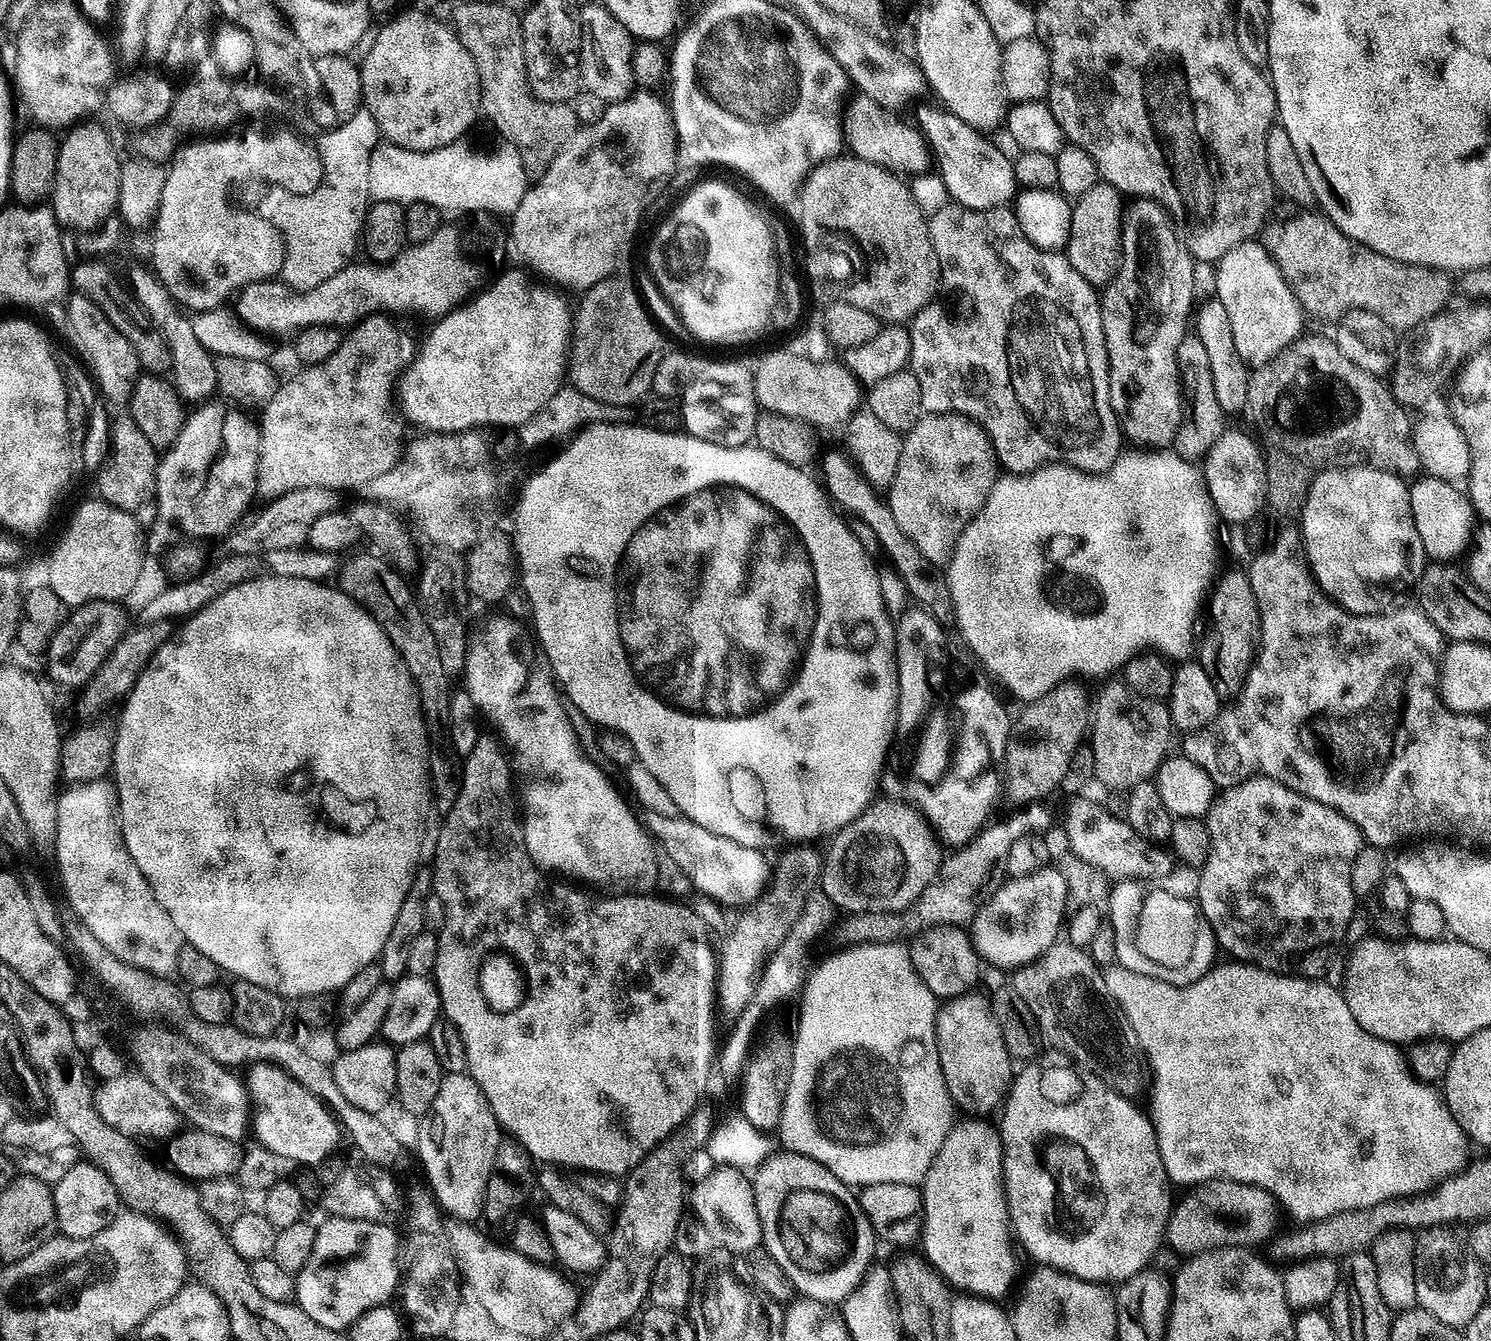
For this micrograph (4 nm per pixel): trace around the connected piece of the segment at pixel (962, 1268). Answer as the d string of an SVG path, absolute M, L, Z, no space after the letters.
M964 1118L964 1121L957 1123L948 1132L946 1142L942 1142L942 1150L934 1158L928 1173L924 1175L922 1181L922 1195L924 1198L924 1226L920 1229L918 1237L919 1243L924 1243L922 1256L930 1265L933 1272L940 1275L945 1284L951 1286L957 1293L969 1296L983 1296L985 1300L993 1302L1003 1301L1003 1296L1012 1288L1012 1279L1016 1276L1016 1256L1012 1253L1014 1248L1014 1236L1010 1231L1010 1221L1008 1219L1008 1199L1004 1196L1004 1147L1000 1141L999 1131L987 1124L984 1118Z

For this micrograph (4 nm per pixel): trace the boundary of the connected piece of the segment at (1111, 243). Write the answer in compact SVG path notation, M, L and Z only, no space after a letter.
M1103 182L1090 186L1090 190L1075 197L1072 204L1072 236L1066 245L1066 255L1070 266L1074 266L1074 270L1093 286L1106 286L1116 273L1116 266L1120 263L1120 221L1124 219L1125 207L1121 192Z

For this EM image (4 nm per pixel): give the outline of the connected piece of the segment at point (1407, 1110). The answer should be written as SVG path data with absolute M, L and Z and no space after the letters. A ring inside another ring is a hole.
M1119 962L1111 968L1103 969L1102 972L1106 990L1110 990L1114 1002L1120 1005L1120 1011L1128 1021L1128 1031L1132 1033L1133 1041L1146 1061L1147 1071L1148 1068L1152 1071L1150 1115L1158 1138L1158 1150L1162 1154L1162 1166L1166 1166L1166 1174L1173 1185L1195 1186L1217 1178L1233 1180L1268 1193L1283 1211L1285 1208L1297 1220L1297 1225L1315 1224L1316 1219L1310 1216L1306 1192L1306 1148L1284 1134L1284 1122L1300 1136L1318 1144L1318 1180L1322 1182L1322 1204L1330 1204L1334 1216L1350 1210L1373 1208L1378 1206L1378 1202L1386 1202L1399 1196L1426 1192L1465 1167L1469 1159L1470 1141L1460 1129L1460 1123L1450 1114L1448 1105L1438 1095L1437 1089L1431 1084L1416 1080L1408 1072L1405 1053L1397 1045L1377 1036L1369 1036L1365 1032L1352 1032L1354 1014L1350 1014L1350 1006L1344 1001L1343 995L1332 996L1331 990L1324 988L1325 981L1320 978L1308 980L1304 984L1280 984L1281 978L1284 977L1280 972L1271 972L1257 964L1227 963L1217 963L1209 968L1202 978L1181 988L1177 984L1150 978L1150 974L1126 972ZM1288 1176L1294 1176L1294 1186L1298 1186L1298 1198L1292 1198L1292 1186L1288 1186Z

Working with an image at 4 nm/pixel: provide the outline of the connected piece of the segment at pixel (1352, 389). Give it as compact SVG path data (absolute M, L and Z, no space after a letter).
M1303 335L1299 340L1296 340L1289 348L1282 351L1271 360L1269 364L1264 364L1263 367L1255 369L1248 377L1248 404L1247 409L1252 410L1252 416L1256 419L1260 426L1260 432L1269 441L1271 447L1281 448L1286 454L1290 454L1294 458L1298 458L1303 464L1311 466L1316 470L1325 468L1355 468L1363 466L1365 468L1377 468L1383 472L1392 472L1396 476L1412 478L1421 471L1420 459L1416 453L1416 447L1412 441L1412 430L1414 420L1409 409L1404 408L1392 397L1391 387L1379 375L1372 375L1364 370L1361 366L1356 366L1354 362L1346 358L1341 350L1336 345L1335 339L1324 336L1308 336Z

